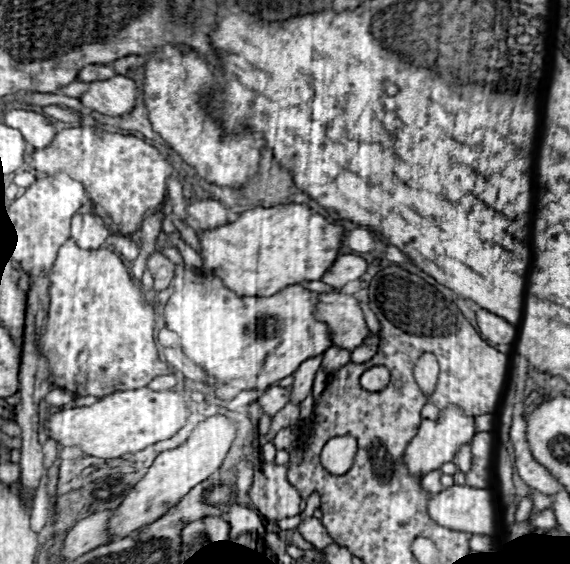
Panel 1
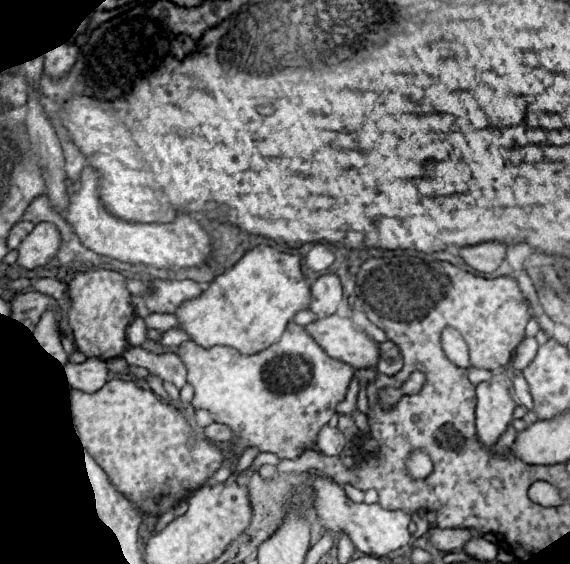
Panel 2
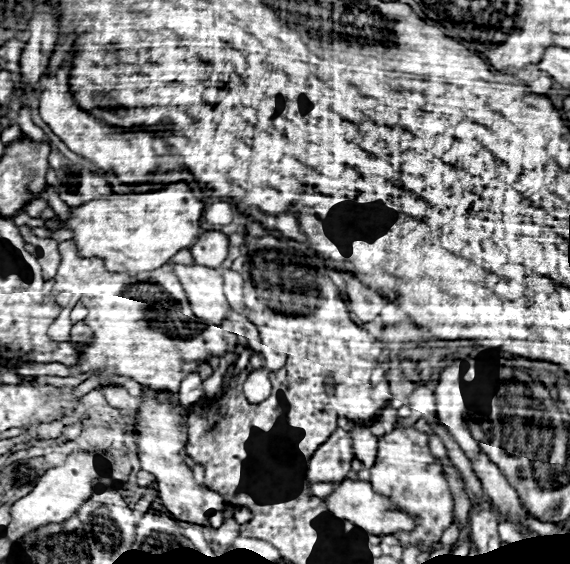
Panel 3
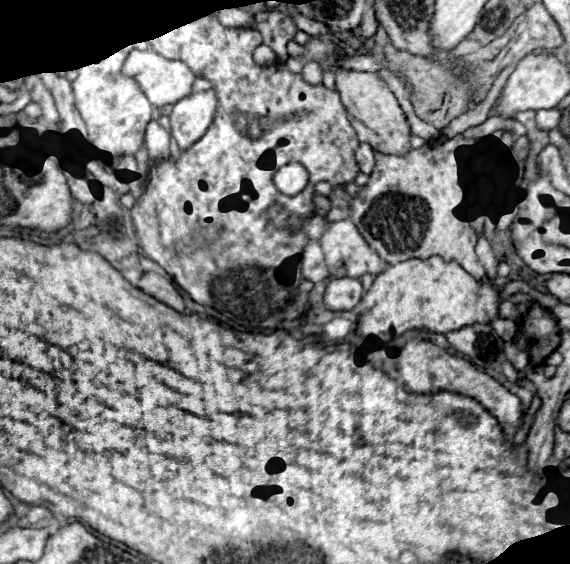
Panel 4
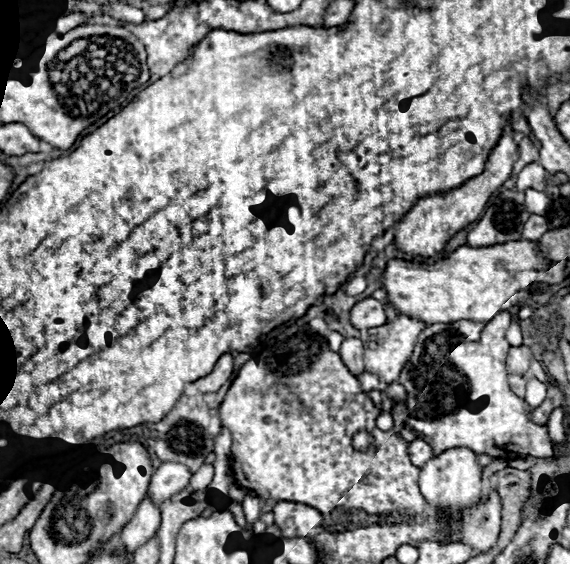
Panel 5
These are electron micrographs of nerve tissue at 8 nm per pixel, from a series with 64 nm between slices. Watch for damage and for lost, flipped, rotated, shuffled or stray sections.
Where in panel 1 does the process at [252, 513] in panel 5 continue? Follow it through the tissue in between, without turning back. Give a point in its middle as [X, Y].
[465, 459]

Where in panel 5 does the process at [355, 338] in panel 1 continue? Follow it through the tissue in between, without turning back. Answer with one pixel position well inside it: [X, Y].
[386, 348]

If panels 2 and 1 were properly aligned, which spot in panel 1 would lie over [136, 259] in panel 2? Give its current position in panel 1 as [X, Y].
[184, 157]

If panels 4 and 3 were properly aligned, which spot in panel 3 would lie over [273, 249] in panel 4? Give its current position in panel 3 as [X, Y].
[258, 311]

